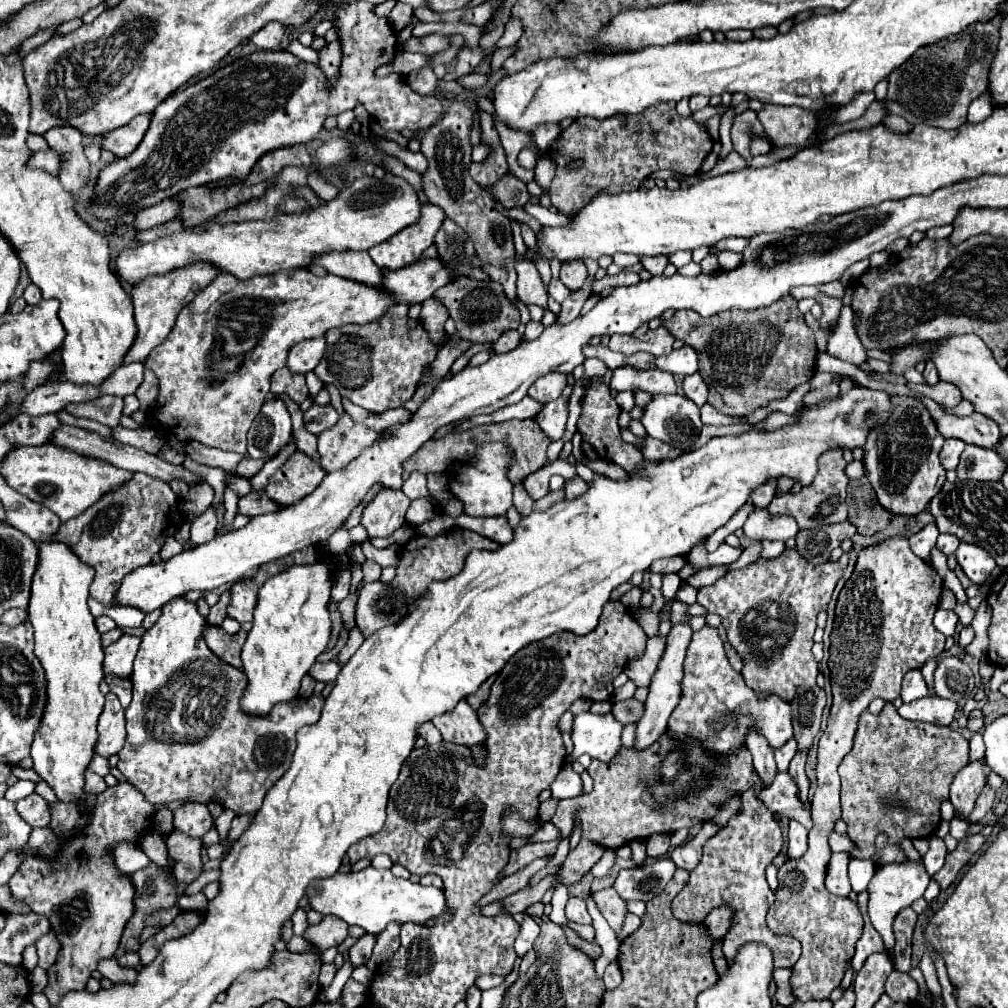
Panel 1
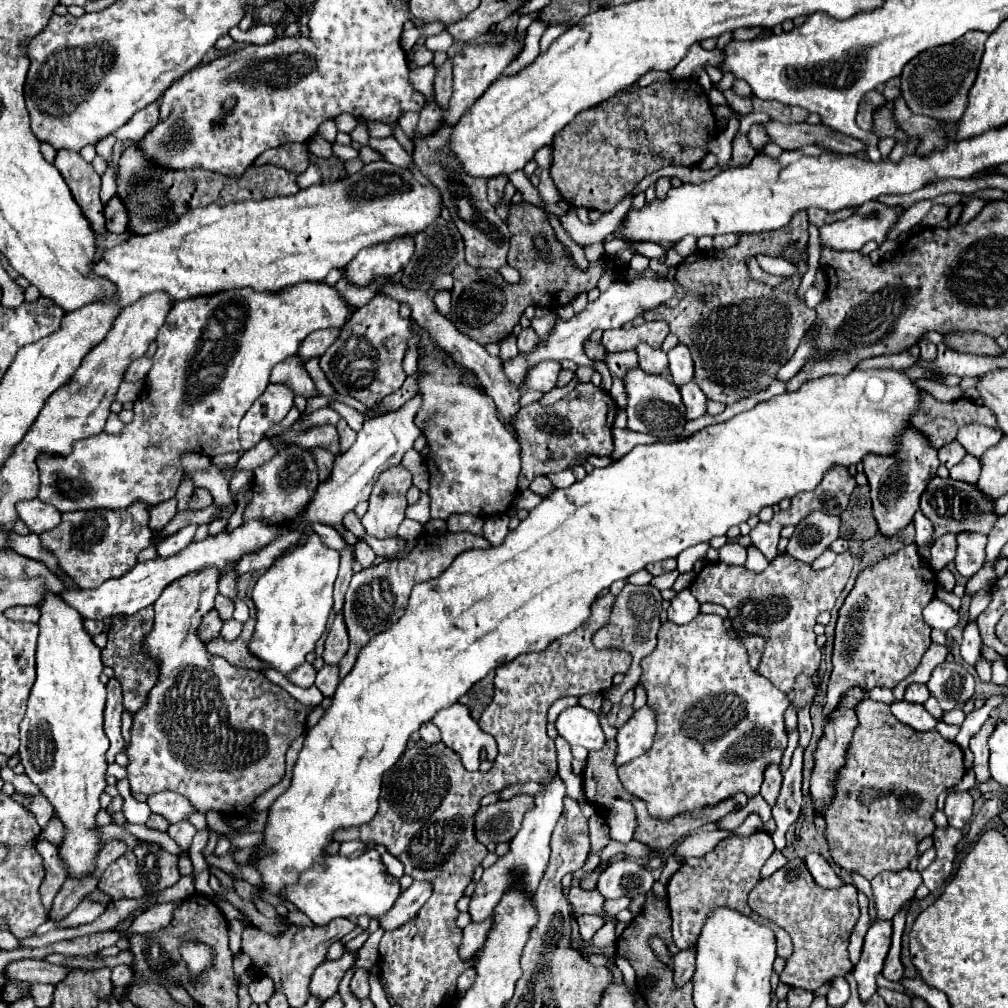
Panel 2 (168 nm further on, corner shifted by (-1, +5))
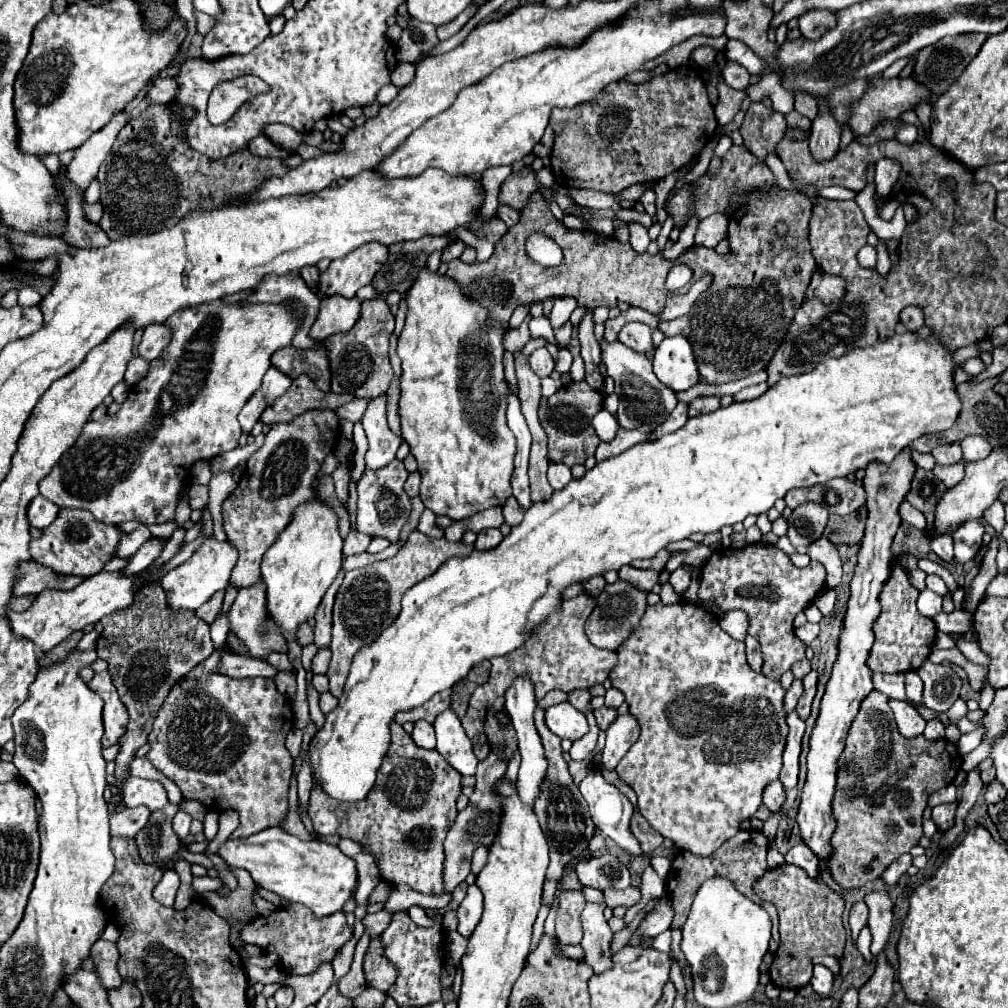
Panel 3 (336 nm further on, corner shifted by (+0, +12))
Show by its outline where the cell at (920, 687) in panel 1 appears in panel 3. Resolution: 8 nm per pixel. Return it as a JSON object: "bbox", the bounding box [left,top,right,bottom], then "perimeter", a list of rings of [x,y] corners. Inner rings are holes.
{"bbox":[905,671,923,703],"perimeter":[[[907,671],[905,673],[905,689],[907,689],[907,697],[915,703],[923,701],[923,681],[919,679],[919,675],[915,671]]]}

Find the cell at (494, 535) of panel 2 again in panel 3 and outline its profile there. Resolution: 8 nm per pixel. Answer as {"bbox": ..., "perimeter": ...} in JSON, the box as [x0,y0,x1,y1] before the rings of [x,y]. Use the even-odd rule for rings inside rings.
{"bbox":[475,529,503,549],"perimeter":[[[483,529],[475,541],[475,549],[491,549],[495,545],[499,545],[503,539],[499,529]]]}

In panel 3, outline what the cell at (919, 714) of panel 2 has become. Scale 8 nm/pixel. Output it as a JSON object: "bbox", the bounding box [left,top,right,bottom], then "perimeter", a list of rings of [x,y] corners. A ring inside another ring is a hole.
{"bbox":[889,701,927,737],"perimeter":[[[889,701],[889,707],[893,709],[899,733],[903,737],[915,737],[923,733],[927,721],[921,717],[915,705],[911,705],[909,701]]]}

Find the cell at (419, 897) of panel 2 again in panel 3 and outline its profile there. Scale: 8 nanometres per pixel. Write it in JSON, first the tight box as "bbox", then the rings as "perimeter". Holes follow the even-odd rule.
{"bbox":[407,905,431,927],"perimeter":[[[413,905],[413,907],[409,907],[407,909],[407,913],[409,913],[409,917],[417,923],[417,925],[421,925],[421,927],[425,927],[425,925],[429,925],[431,921],[427,919],[427,913],[425,913],[425,909],[423,907],[419,907],[419,905]]]}

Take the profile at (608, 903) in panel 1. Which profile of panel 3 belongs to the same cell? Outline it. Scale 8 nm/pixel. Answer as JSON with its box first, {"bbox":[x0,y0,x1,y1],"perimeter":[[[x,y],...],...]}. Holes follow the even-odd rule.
{"bbox":[557,891,585,945],"perimeter":[[[563,891],[561,907],[557,913],[557,937],[563,945],[579,945],[583,930],[580,915],[585,907],[585,895],[581,891]]]}

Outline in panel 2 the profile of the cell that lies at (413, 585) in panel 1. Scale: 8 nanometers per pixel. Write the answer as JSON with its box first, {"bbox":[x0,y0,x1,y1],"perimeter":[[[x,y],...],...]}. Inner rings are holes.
{"bbox":[338,532,490,680],"perimeter":[[[448,532],[440,538],[424,534],[406,558],[382,562],[380,566],[356,572],[352,576],[350,588],[346,592],[346,602],[344,602],[344,608],[342,608],[344,624],[346,624],[346,630],[348,630],[348,636],[350,636],[350,648],[344,654],[344,658],[338,662],[340,680],[352,670],[360,648],[366,646],[376,634],[388,630],[394,622],[400,620],[400,616],[406,610],[408,596],[410,596],[412,588],[418,582],[428,582],[432,578],[438,578],[452,564],[452,560],[458,554],[466,552],[466,550],[472,550],[472,548],[490,548],[490,544],[482,536],[474,536],[474,534],[468,534],[468,532],[458,532],[458,534]]]}

